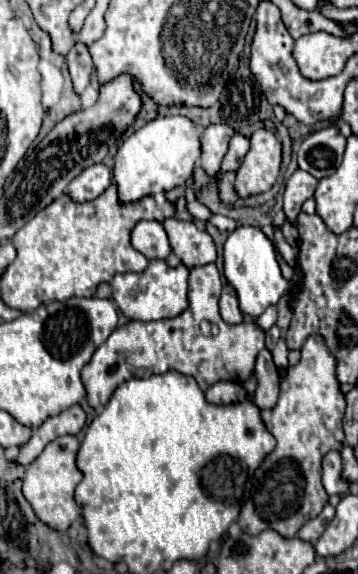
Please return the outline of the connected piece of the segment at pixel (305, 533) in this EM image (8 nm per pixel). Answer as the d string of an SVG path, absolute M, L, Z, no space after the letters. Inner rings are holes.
M327 504L325 508L323 508L323 512L317 516L317 518L313 518L313 520L309 520L307 524L303 524L303 528L297 532L297 536L301 538L301 540L307 540L307 542L315 542L321 534L323 534L323 530L325 530L325 526L333 520L333 516L335 516L335 508L331 506L331 504Z

